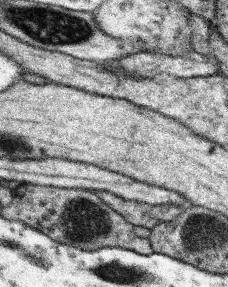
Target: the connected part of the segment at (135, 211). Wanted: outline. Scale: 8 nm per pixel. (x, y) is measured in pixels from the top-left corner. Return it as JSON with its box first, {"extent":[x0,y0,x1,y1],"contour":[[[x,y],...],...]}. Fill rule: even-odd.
{"extent":[94,190,158,228],"contour":[[[94,190],[94,194],[100,198],[100,200],[104,200],[114,212],[118,212],[128,224],[132,224],[132,226],[142,226],[142,228],[152,228],[152,226],[156,226],[158,222],[154,220],[154,218],[150,218],[150,216],[146,216],[144,212],[150,208],[148,204],[142,204],[142,202],[132,202],[132,200],[122,200],[122,198],[118,198],[118,196],[114,196],[114,194],[110,194],[110,192],[102,192],[102,190]]]}

